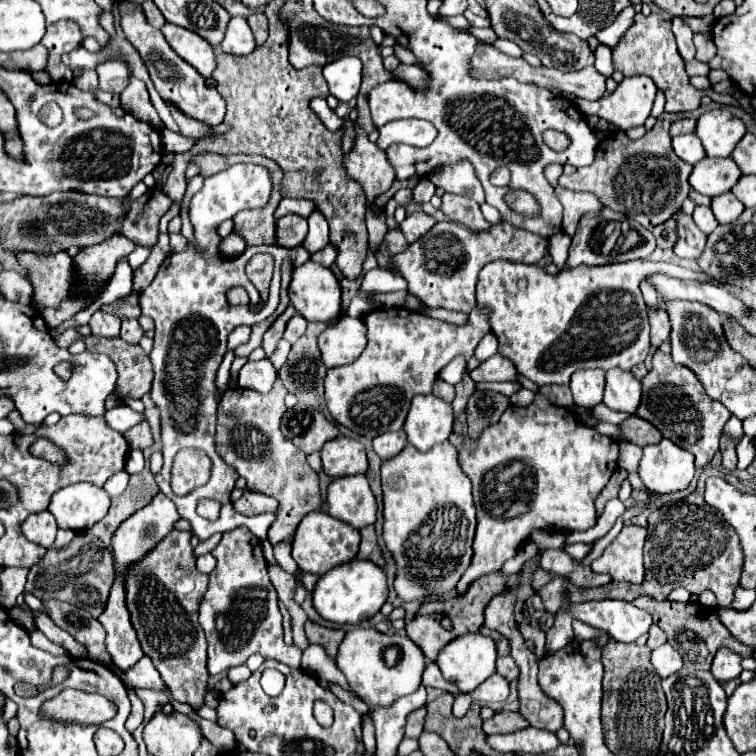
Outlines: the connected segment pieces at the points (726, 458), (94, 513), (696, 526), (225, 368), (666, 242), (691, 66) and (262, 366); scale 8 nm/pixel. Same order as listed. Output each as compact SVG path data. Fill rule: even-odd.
M721 435L721 443L719 443L719 449L721 449L721 455L723 455L723 467L727 471L733 471L737 467L737 451L735 451L735 443L731 443L731 439L727 439L727 435Z
M93 483L67 485L51 497L49 511L61 529L85 531L107 515L109 495Z
M707 473L701 474L697 489L689 497L663 505L651 511L651 515L647 517L649 525L647 525L647 539L643 547L645 581L641 585L607 583L605 587L579 589L571 581L565 581L563 577L553 577L553 581L539 591L539 595L543 597L545 609L549 613L557 613L565 599L571 603L583 603L593 599L633 601L641 595L649 595L649 597L655 597L657 601L663 601L677 587L683 587L695 595L709 589L715 593L717 603L721 607L731 607L733 591L739 585L739 577L741 577L743 553L741 553L739 537L733 531L733 527L729 527L729 523L723 519L723 515L717 509L705 503L705 479L707 479Z
M227 351L225 359L223 359L221 367L219 367L219 373L217 373L217 387L219 387L221 395L223 395L223 391L227 389L227 381L229 381L229 367L231 367L231 361L233 361L233 359L235 359L233 351Z
M669 219L657 227L653 227L653 235L657 239L657 245L661 249L673 249L675 245L675 239L677 239L677 233L675 233L675 221Z
M697 59L686 63L685 70L689 73L690 77L709 75L709 65L707 65L707 63L701 63L701 61L697 61Z
M269 359L249 361L240 371L240 387L259 391L259 393L269 393L275 379L277 379L277 371L269 363Z

